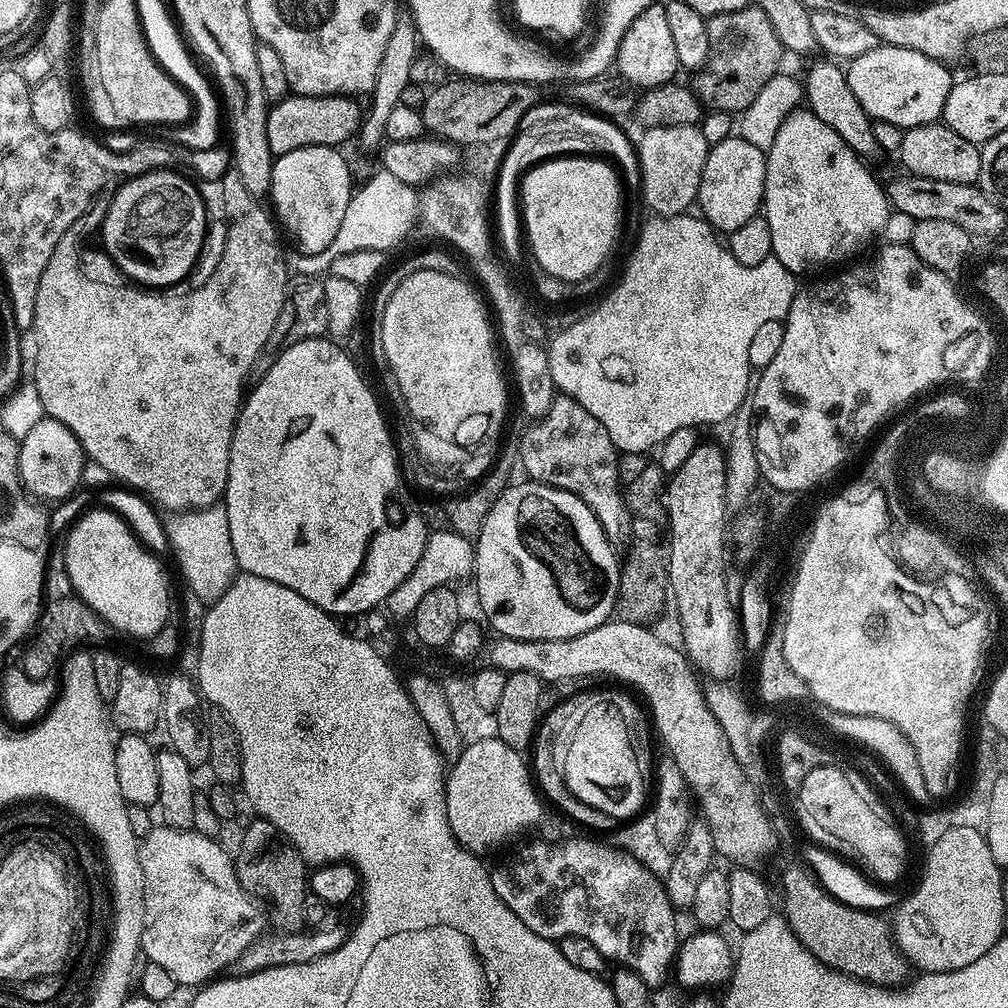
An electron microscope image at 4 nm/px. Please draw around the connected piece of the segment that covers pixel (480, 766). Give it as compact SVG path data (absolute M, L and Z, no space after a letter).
M496 736L470 742L461 755L453 761L445 779L447 820L455 838L469 852L484 854L484 851L500 845L516 834L533 827L544 811L544 806L535 786L531 769L525 757Z

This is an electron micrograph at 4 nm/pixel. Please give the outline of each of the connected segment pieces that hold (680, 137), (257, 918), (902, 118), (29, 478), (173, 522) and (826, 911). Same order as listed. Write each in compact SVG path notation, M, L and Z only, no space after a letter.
M666 126L650 128L638 140L638 159L640 162L640 182L644 200L653 208L653 213L662 216L679 216L697 203L696 195L706 166L709 145L702 138L699 127Z
M153 826L138 844L142 878L144 879L144 929L142 930L142 942L140 946L147 959L162 966L170 974L170 977L176 980L177 985L180 986L184 986L184 984L196 984L195 986L200 986L217 977L220 974L218 972L222 968L230 968L242 954L242 950L246 950L246 946L250 946L250 942L258 939L266 928L266 920L262 915L261 909L260 912L256 909L258 907L257 901L249 896L238 882L233 857L222 845L223 843L220 840L212 840L195 830L165 828L163 826Z
M877 43L874 50L847 61L846 75L854 98L873 121L890 122L905 130L923 124L937 123L943 117L946 94L950 94L954 76L948 73L947 63L918 54L902 46Z
M51 418L42 419L22 437L19 445L20 480L33 497L45 501L64 500L76 487L81 487L86 461L84 447L65 424Z
M222 504L204 509L182 510L165 523L169 549L175 554L191 592L205 604L213 604L238 574L236 555L230 539L229 516Z
M807 867L790 868L784 876L784 909L782 915L794 934L806 946L806 950L816 959L821 960L828 968L837 968L848 976L856 976L871 984L882 984L885 986L900 986L905 983L910 972L909 965L900 954L895 939L887 923L883 924L881 918L875 911L864 911L838 901L821 887Z

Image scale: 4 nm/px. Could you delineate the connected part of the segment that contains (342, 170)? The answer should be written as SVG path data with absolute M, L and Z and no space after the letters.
M306 146L290 150L290 154L275 157L272 162L272 187L270 201L276 206L275 215L284 223L283 231L296 239L303 255L318 254L334 242L342 218L346 218L346 206L350 206L354 183L352 172L344 156L336 146Z

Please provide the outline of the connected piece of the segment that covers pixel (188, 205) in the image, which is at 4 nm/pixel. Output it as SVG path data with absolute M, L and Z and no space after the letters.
M160 169L154 172L129 177L126 181L123 181L119 189L117 189L115 196L111 200L109 210L107 211L107 214L105 214L105 218L102 221L100 235L102 234L103 243L101 242L101 245L103 251L105 251L111 258L112 263L118 265L120 272L127 276L129 281L132 281L137 285L147 288L170 288L177 285L174 283L180 281L181 279L183 281L190 274L190 272L194 270L196 261L205 247L208 219L206 220L206 206L204 204L204 200L197 188L180 175L182 174L172 170Z

